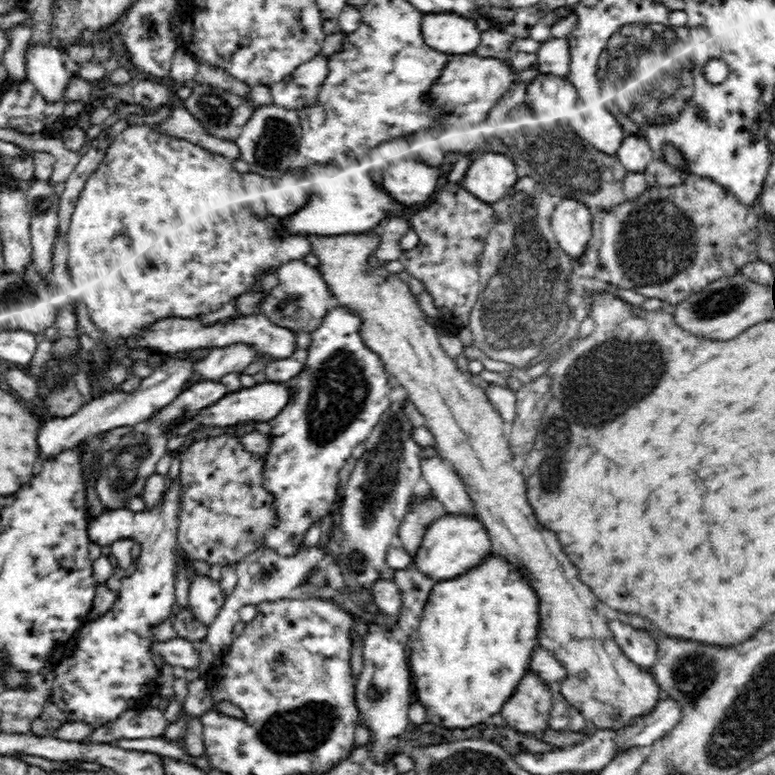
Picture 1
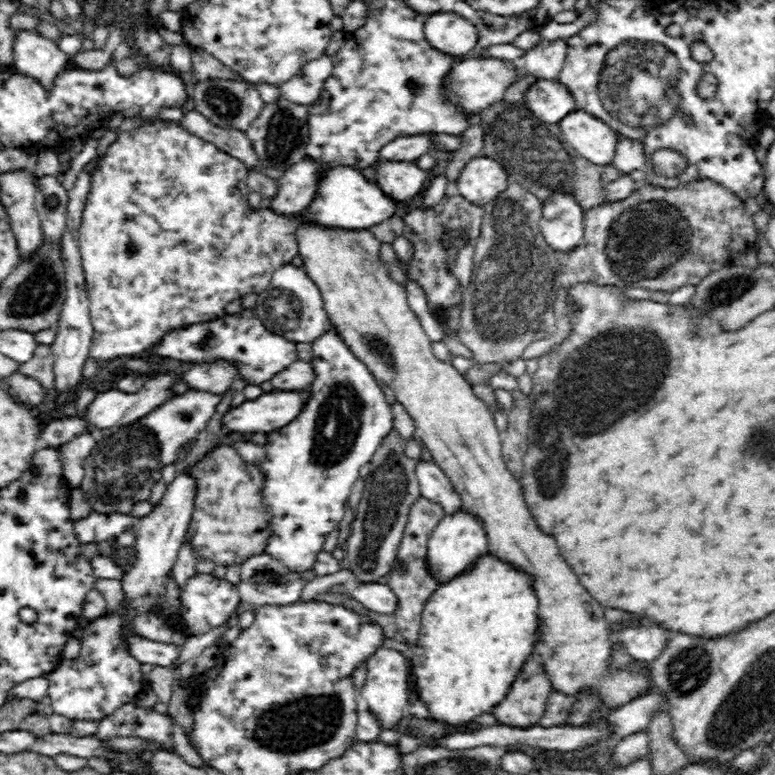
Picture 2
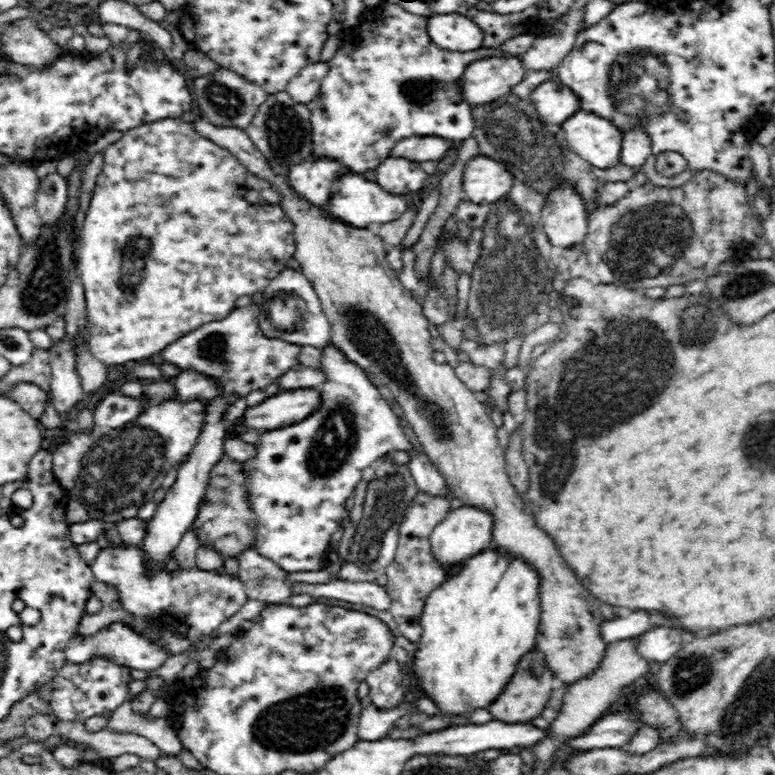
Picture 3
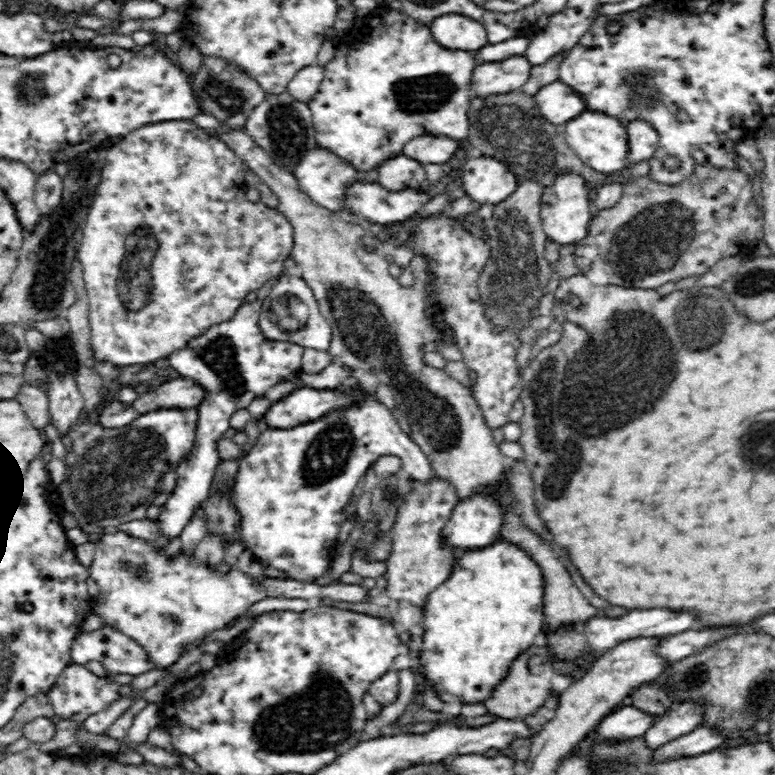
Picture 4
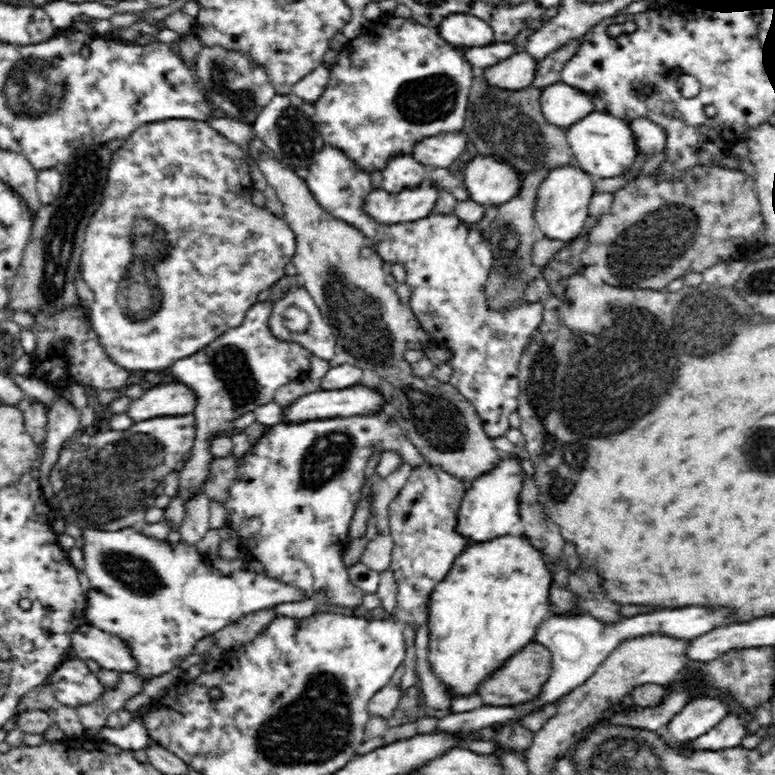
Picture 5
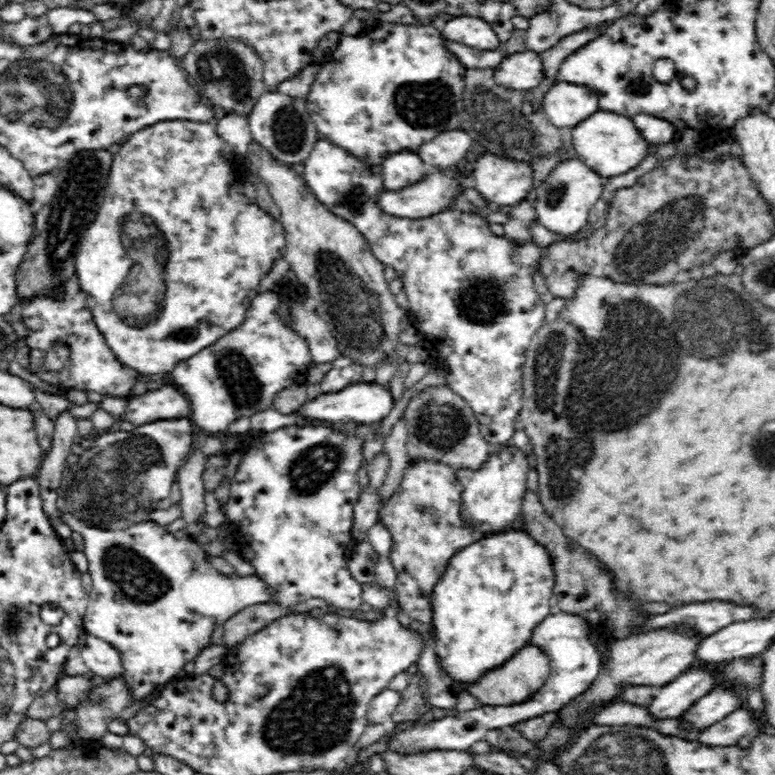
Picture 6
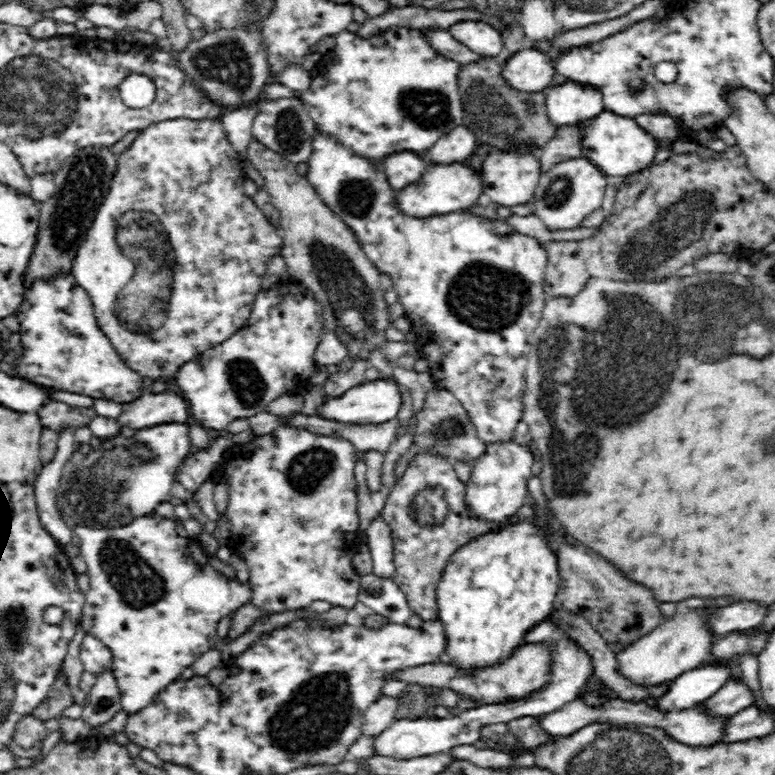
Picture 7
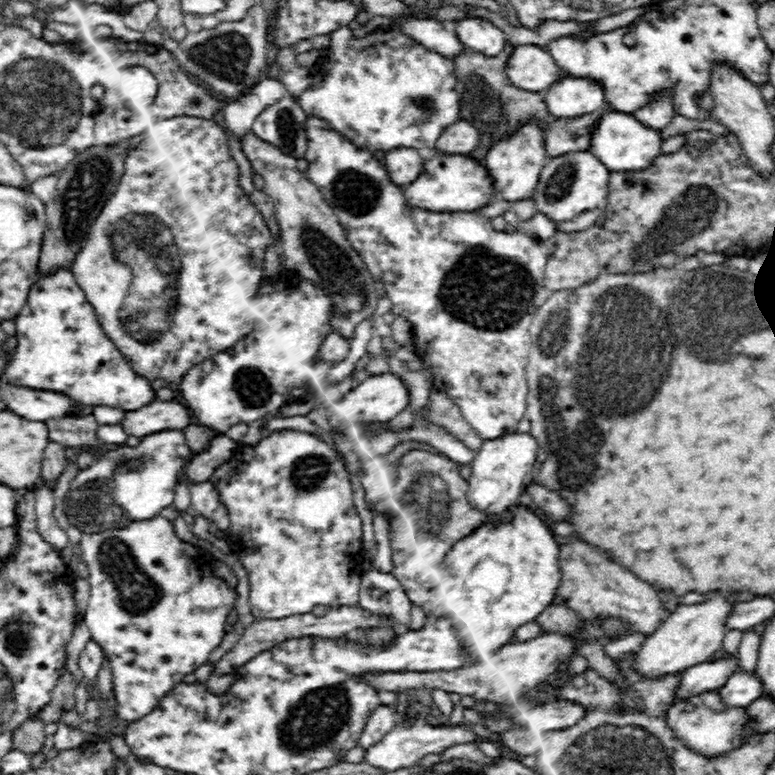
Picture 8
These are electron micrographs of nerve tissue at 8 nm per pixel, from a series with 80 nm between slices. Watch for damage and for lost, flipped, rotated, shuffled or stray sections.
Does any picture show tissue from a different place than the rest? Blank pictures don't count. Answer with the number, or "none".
none

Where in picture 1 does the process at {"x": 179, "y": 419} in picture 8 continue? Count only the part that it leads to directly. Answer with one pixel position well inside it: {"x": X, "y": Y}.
{"x": 234, "y": 358}

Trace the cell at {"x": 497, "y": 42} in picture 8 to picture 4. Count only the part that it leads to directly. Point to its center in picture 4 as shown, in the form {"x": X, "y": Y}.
{"x": 460, "y": 33}

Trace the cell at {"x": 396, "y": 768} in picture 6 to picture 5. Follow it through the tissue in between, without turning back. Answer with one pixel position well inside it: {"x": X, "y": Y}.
{"x": 458, "y": 764}

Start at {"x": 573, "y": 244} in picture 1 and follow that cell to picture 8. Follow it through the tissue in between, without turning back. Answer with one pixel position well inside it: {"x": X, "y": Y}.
{"x": 573, "y": 182}

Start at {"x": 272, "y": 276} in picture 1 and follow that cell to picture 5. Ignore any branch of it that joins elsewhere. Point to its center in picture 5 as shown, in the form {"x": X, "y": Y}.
{"x": 297, "y": 318}

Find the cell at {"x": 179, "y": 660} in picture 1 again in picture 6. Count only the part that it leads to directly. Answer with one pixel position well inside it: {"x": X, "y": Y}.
{"x": 102, "y": 658}

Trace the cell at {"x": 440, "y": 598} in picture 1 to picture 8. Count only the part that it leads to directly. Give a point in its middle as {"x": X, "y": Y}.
{"x": 505, "y": 575}

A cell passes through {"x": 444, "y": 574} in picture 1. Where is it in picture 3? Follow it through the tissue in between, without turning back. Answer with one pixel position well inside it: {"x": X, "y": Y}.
{"x": 467, "y": 531}

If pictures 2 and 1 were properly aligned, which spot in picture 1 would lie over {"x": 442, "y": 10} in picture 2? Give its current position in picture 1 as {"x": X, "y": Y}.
{"x": 445, "y": 9}

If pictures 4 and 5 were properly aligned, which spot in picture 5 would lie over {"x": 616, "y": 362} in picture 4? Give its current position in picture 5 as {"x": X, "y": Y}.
{"x": 614, "y": 364}

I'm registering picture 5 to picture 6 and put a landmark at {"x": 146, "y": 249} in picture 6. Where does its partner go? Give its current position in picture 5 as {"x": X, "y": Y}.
{"x": 150, "y": 249}

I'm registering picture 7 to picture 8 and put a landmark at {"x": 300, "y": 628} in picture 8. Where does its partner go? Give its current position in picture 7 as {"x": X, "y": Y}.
{"x": 298, "y": 624}

